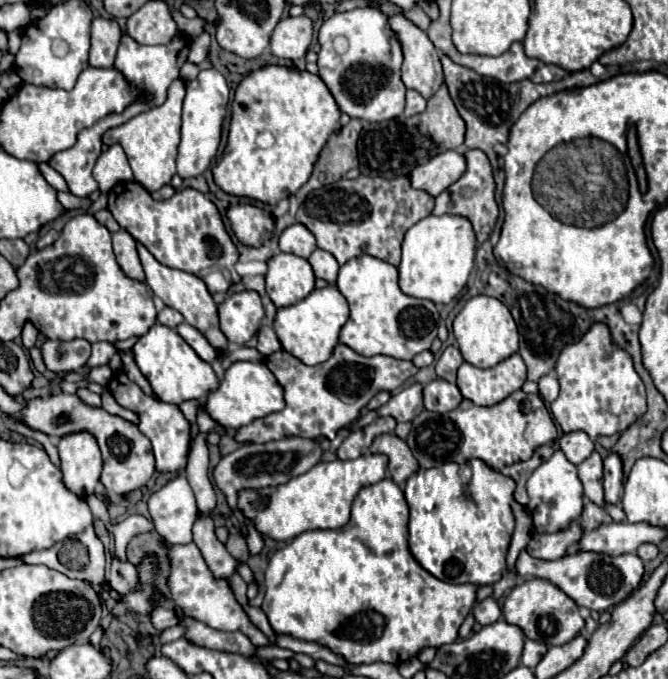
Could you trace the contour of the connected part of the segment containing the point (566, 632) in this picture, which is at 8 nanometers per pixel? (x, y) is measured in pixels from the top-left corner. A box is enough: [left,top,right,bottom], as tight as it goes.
[503,577,585,647]

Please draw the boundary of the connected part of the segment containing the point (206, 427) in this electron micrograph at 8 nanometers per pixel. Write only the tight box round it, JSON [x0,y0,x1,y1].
[197,405,225,435]

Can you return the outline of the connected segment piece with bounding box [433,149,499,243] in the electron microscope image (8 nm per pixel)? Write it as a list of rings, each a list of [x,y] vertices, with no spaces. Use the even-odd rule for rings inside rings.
[[[465,151],[463,153],[467,159],[467,171],[461,175],[461,179],[457,183],[453,183],[449,189],[445,189],[437,199],[435,199],[435,209],[433,215],[463,215],[471,221],[477,241],[483,243],[489,239],[489,233],[493,231],[495,223],[497,223],[497,201],[495,201],[495,179],[493,179],[493,171],[491,171],[491,163],[487,159],[487,155],[483,151]]]

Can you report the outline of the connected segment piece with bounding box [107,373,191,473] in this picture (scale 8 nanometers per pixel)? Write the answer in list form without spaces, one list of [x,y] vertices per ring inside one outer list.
[[[115,373],[111,383],[107,385],[107,389],[111,391],[111,395],[115,397],[115,401],[121,407],[131,409],[133,413],[137,413],[137,417],[139,417],[137,427],[153,445],[155,469],[159,473],[179,473],[179,471],[185,471],[189,443],[191,443],[191,425],[183,417],[179,407],[171,405],[171,403],[165,403],[165,401],[155,401],[155,399],[147,397],[125,373]]]

